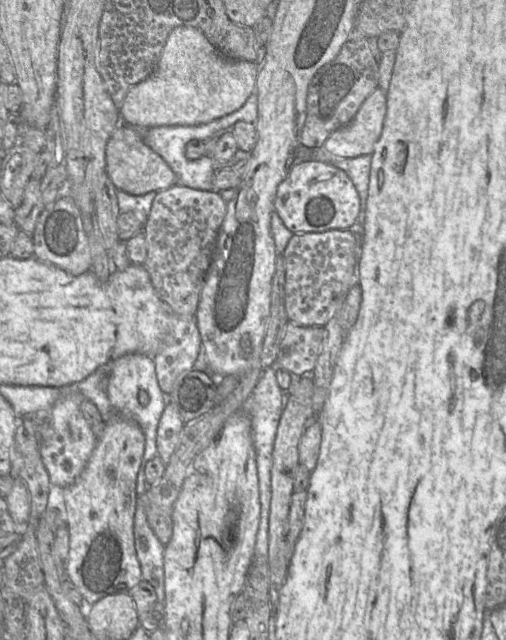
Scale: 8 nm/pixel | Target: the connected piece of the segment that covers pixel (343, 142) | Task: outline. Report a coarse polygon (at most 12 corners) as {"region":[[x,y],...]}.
{"region":[[377,87],[323,146],[340,157],[371,154],[386,92]]}

